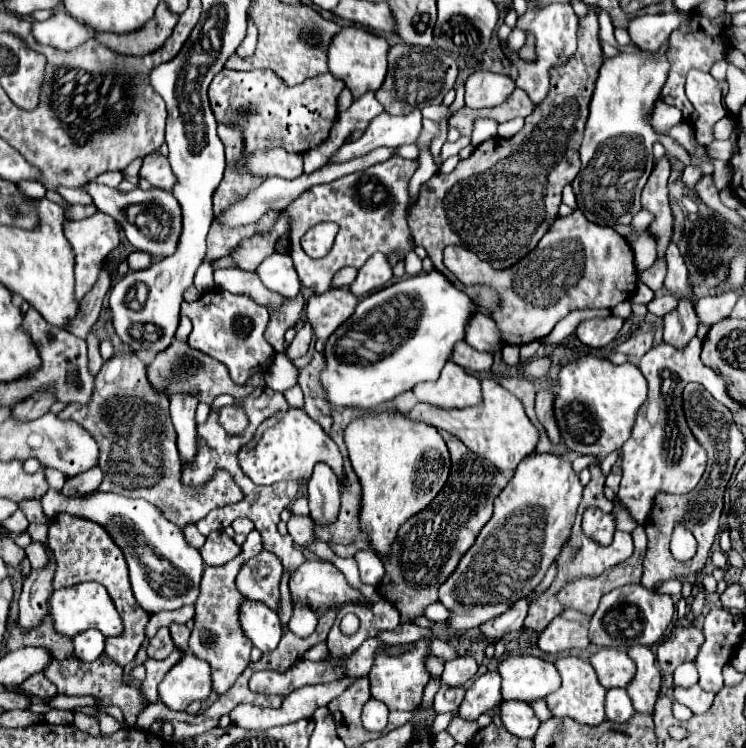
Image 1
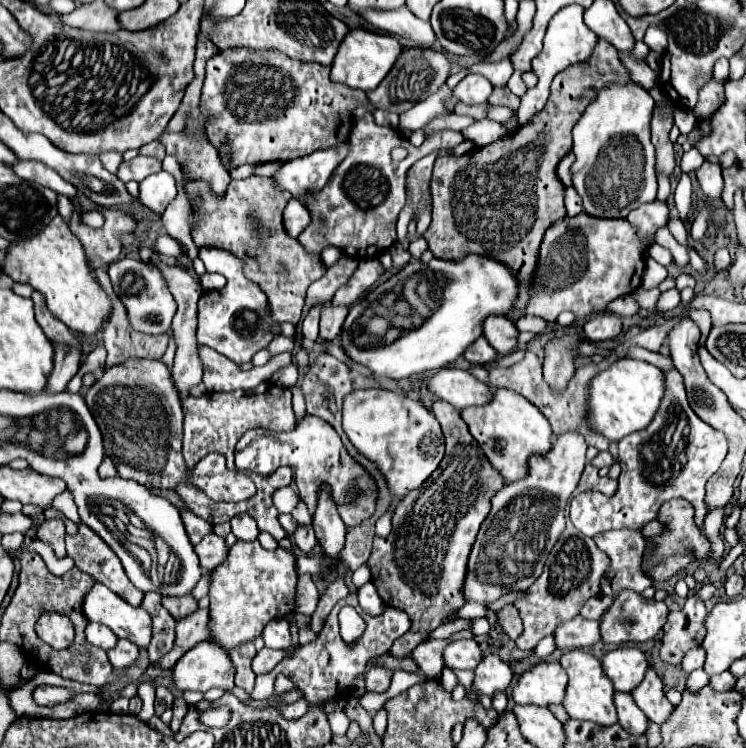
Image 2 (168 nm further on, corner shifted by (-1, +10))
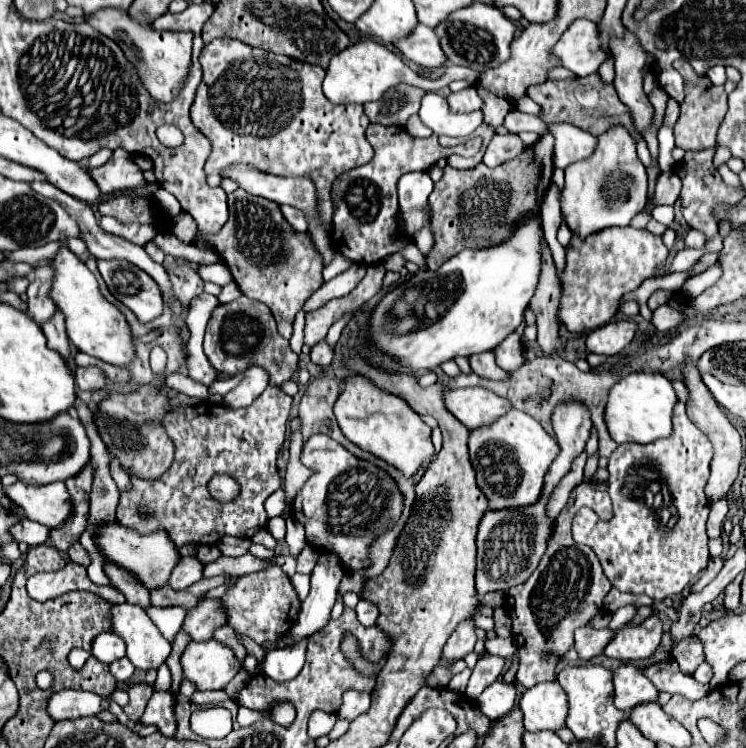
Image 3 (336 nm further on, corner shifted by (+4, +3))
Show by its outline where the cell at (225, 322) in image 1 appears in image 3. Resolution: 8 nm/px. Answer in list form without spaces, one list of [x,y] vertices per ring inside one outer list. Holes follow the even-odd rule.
[[[239,297],[233,303],[227,305],[217,305],[213,311],[209,323],[207,323],[207,333],[205,333],[205,355],[209,363],[227,377],[233,377],[237,373],[243,373],[251,365],[261,365],[269,373],[269,384],[273,387],[283,385],[285,375],[287,379],[297,371],[297,355],[291,351],[289,341],[283,339],[277,333],[275,319],[269,311],[267,305]],[[273,375],[275,378],[273,378]]]

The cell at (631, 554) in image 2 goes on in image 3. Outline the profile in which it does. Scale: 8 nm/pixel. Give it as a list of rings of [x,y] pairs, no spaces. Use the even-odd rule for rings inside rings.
[[[611,589],[605,597],[605,611],[609,613],[615,613],[619,607],[623,605],[653,605],[653,599],[645,597],[645,595],[631,595],[631,593],[621,593],[617,589]]]

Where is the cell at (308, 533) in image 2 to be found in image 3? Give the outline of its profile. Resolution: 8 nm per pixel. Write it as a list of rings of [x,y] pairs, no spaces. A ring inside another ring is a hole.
[[[307,545],[307,547],[301,551],[301,555],[297,557],[297,573],[311,575],[313,567],[317,565],[317,559],[319,559],[319,551]]]

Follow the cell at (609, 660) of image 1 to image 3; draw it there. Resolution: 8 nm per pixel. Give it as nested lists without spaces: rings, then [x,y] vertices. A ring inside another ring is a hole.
[[[621,665],[615,671],[615,707],[621,711],[629,711],[641,703],[655,703],[659,691],[653,683],[635,667]]]

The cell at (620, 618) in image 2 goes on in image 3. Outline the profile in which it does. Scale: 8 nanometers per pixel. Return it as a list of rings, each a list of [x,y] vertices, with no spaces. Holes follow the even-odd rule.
[[[653,615],[641,625],[623,625],[615,633],[613,641],[605,647],[605,655],[611,659],[619,659],[623,663],[641,661],[657,651],[661,637],[661,621]]]

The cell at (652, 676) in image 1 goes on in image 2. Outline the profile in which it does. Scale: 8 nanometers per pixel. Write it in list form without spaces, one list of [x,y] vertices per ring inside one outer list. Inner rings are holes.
[[[648,666],[642,684],[638,684],[638,688],[634,688],[632,698],[642,708],[642,712],[648,716],[648,720],[652,720],[656,724],[666,722],[666,718],[674,710],[674,706],[670,704],[670,700],[664,694],[660,676],[656,674],[656,670],[652,666]]]

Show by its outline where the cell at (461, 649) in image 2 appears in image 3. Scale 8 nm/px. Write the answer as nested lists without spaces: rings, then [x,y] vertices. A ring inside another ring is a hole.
[[[473,619],[461,621],[461,623],[457,625],[457,629],[453,631],[453,635],[449,637],[447,645],[445,645],[443,659],[445,659],[445,661],[449,661],[449,659],[463,659],[467,653],[473,651],[475,641],[477,641],[475,621],[473,621]]]

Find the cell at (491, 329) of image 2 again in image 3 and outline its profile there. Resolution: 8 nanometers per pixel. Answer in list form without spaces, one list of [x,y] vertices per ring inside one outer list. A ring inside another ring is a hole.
[[[511,333],[497,349],[495,349],[495,357],[497,357],[497,365],[507,371],[513,373],[517,371],[517,367],[521,367],[521,363],[525,363],[525,349],[523,349],[523,341],[519,333]]]

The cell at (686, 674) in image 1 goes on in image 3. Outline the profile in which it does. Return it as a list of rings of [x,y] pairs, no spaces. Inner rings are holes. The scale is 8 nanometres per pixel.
[[[691,635],[689,639],[681,639],[673,651],[671,651],[673,659],[679,663],[681,671],[685,675],[693,675],[693,671],[705,661],[705,653],[703,653],[703,643],[697,639],[697,635]]]

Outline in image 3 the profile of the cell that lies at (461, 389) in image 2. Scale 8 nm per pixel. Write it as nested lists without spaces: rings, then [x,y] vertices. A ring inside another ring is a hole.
[[[483,387],[447,391],[445,405],[467,429],[487,427],[511,409],[511,403],[505,397]]]

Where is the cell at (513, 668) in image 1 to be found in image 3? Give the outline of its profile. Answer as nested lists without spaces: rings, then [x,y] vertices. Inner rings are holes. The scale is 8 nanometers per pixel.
[[[539,683],[525,691],[519,703],[527,731],[559,731],[565,727],[567,695],[559,683]]]

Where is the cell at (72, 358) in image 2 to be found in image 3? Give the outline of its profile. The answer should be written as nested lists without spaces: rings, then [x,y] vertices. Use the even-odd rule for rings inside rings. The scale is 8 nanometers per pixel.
[[[57,309],[53,319],[49,319],[49,323],[41,325],[45,337],[47,337],[47,345],[55,351],[59,351],[63,355],[63,359],[69,359],[69,339],[65,333],[65,319],[61,315],[61,311]]]

